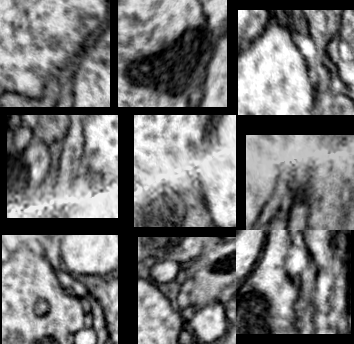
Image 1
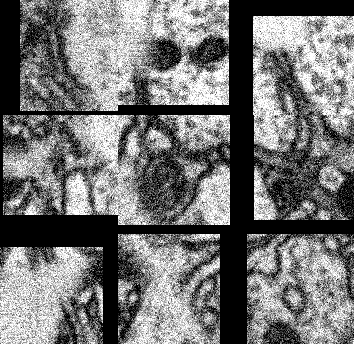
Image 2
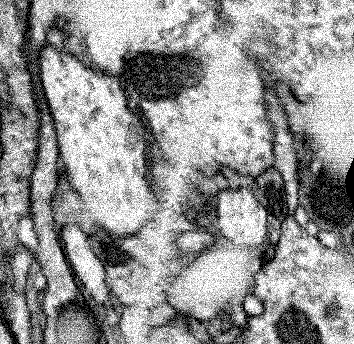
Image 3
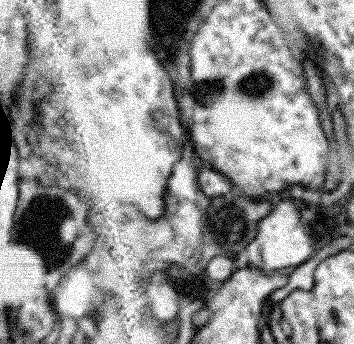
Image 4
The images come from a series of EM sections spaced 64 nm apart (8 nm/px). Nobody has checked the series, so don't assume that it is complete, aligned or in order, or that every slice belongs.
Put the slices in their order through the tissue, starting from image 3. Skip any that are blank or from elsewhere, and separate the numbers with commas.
3, 1, 2, 4

